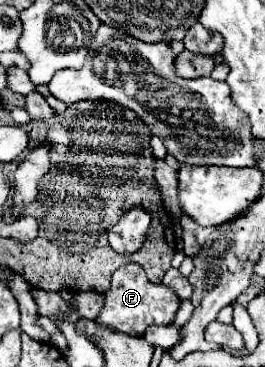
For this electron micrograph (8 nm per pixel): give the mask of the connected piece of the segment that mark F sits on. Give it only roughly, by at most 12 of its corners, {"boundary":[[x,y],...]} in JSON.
{"boundary":[[136,263],[112,275],[94,319],[142,337],[170,325],[180,299]]}

